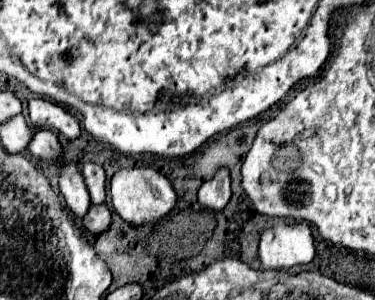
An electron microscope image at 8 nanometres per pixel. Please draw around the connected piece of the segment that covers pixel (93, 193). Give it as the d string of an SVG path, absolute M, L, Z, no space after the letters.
M86 163L82 167L82 175L84 175L84 181L88 185L92 203L94 205L104 203L106 201L106 173L104 173L104 169L96 163Z

